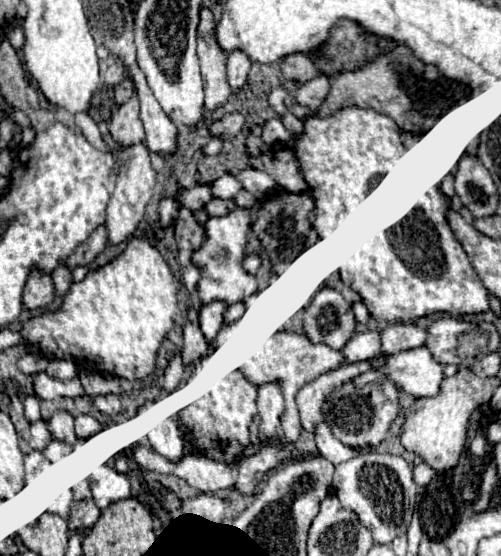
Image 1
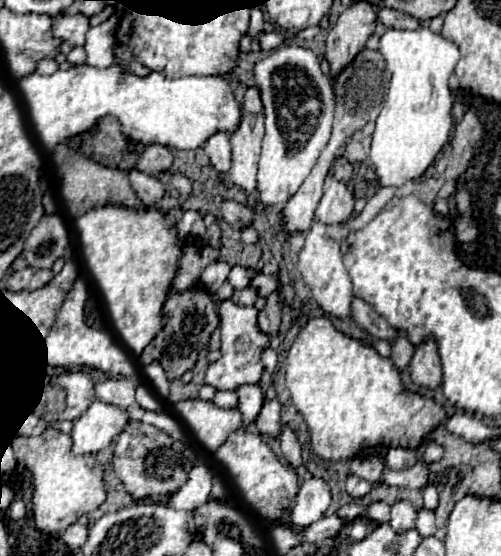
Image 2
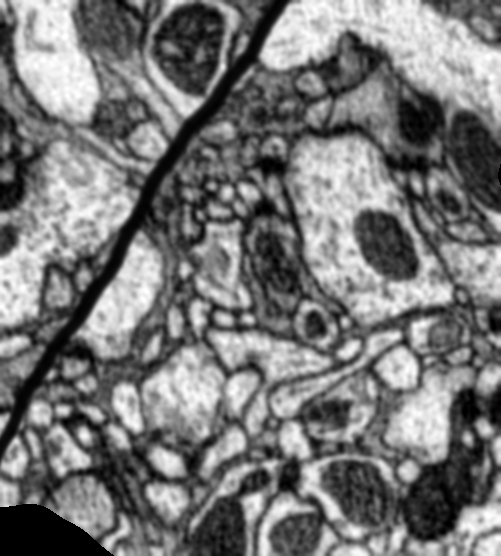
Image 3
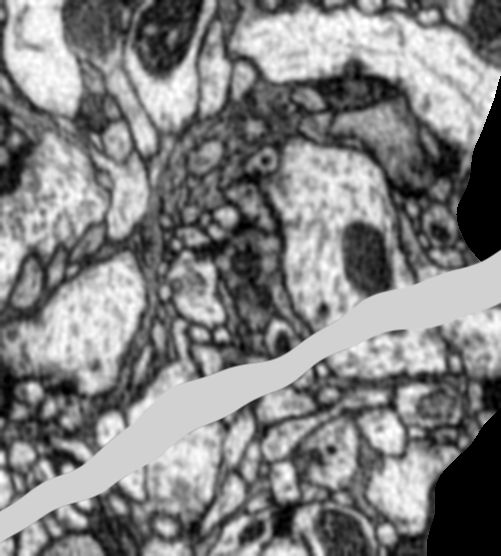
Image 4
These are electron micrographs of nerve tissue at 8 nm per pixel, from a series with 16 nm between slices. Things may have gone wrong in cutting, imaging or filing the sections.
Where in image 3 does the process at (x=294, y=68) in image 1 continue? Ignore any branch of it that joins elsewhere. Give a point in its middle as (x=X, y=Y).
(x=312, y=84)

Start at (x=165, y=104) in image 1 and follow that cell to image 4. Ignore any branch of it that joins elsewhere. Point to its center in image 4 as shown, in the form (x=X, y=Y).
(x=170, y=22)

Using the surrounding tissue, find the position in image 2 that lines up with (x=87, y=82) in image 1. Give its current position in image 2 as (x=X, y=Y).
(x=382, y=157)

